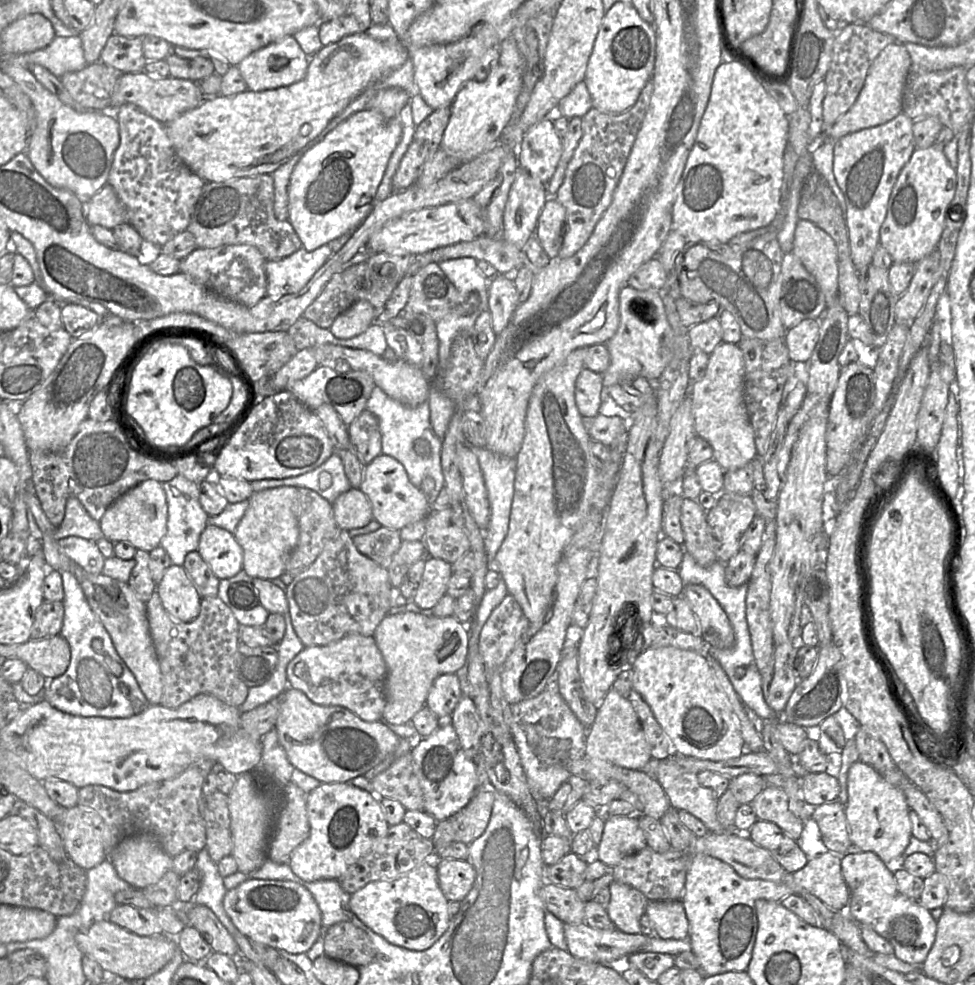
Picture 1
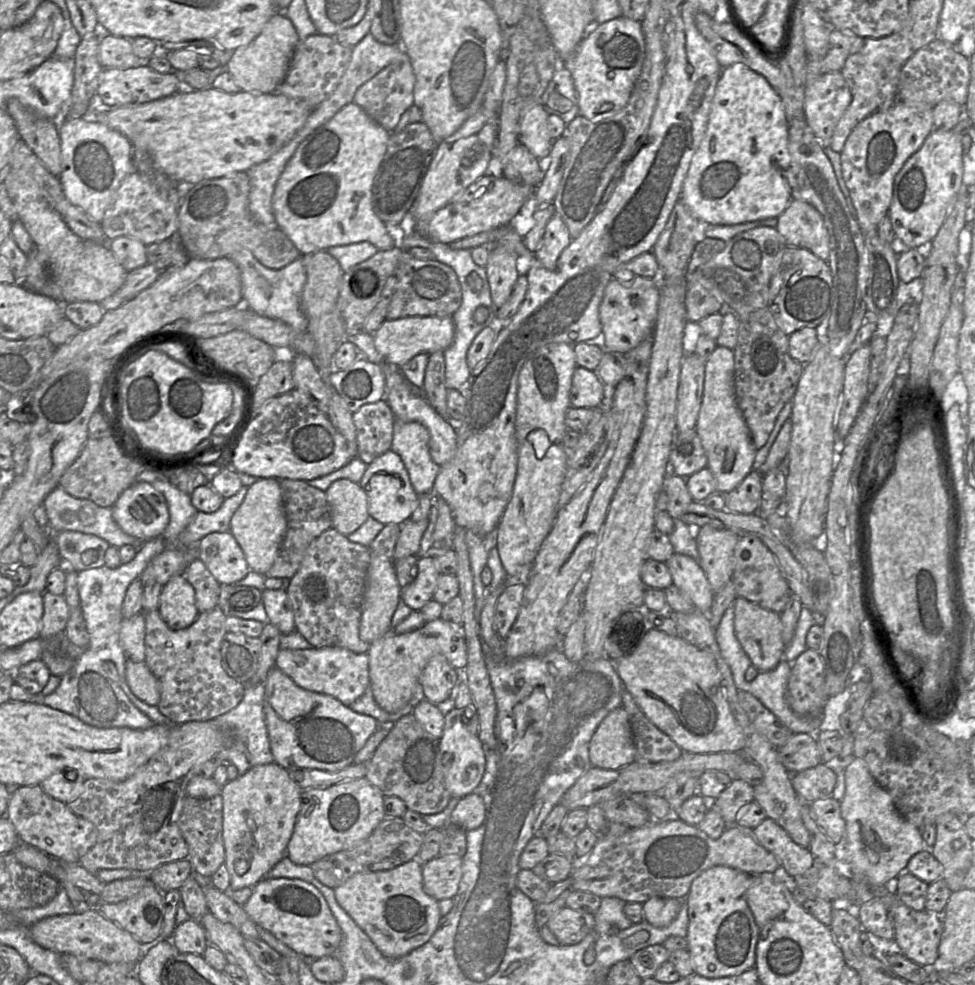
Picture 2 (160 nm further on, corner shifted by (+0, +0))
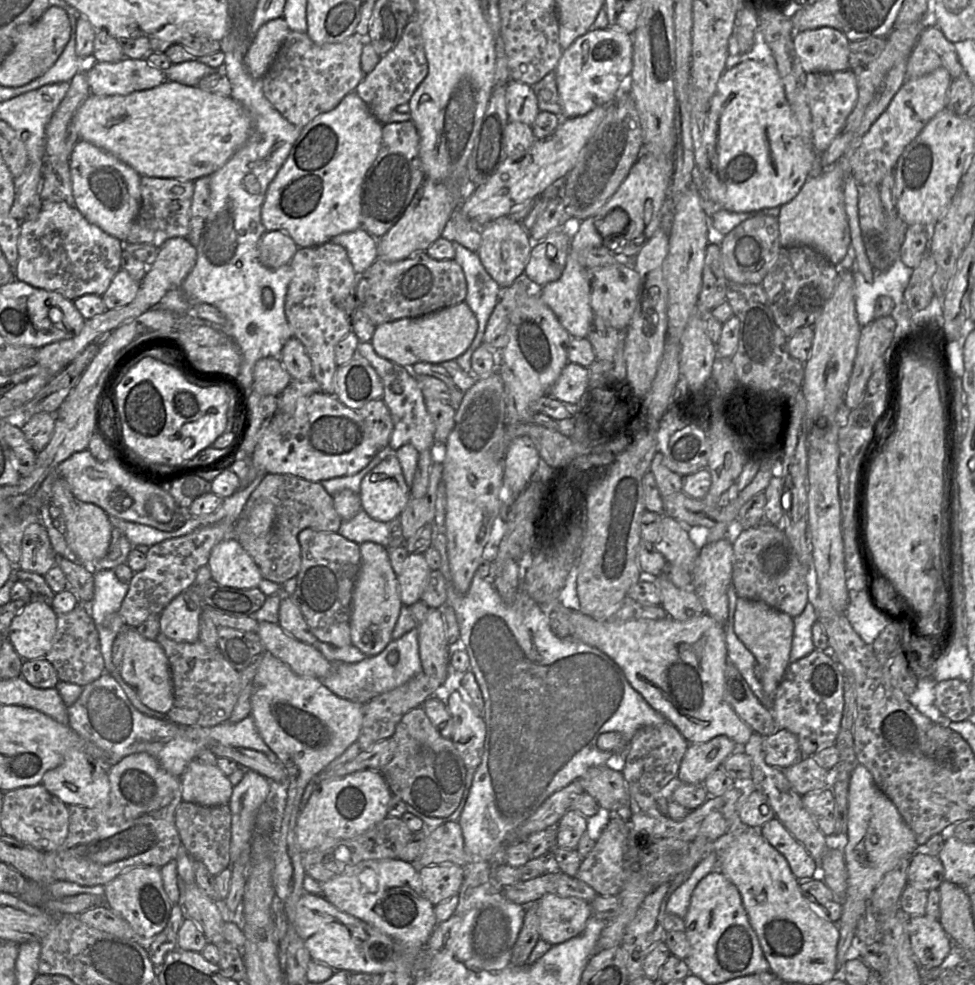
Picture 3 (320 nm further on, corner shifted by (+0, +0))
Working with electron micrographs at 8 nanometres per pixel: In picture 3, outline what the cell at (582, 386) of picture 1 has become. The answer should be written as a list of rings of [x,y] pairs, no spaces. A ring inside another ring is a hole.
[[[568,362],[554,385],[549,390],[551,397],[576,406],[583,393],[589,388],[589,369]]]

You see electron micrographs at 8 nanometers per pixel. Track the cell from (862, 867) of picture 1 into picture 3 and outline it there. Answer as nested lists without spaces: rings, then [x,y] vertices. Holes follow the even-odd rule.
[[[927,914],[907,918],[907,932],[920,966],[939,967],[950,953],[953,941],[937,919]]]

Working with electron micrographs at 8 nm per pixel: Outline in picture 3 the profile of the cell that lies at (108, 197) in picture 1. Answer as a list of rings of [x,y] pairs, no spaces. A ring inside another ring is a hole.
[[[141,176],[141,206],[124,244],[146,243],[160,248],[168,239],[187,237],[194,181]]]

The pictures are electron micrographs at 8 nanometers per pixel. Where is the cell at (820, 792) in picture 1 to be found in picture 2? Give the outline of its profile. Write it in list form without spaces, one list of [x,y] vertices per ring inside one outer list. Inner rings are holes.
[[[825,762],[815,767],[791,773],[791,783],[802,801],[813,802],[832,796],[837,777]]]

